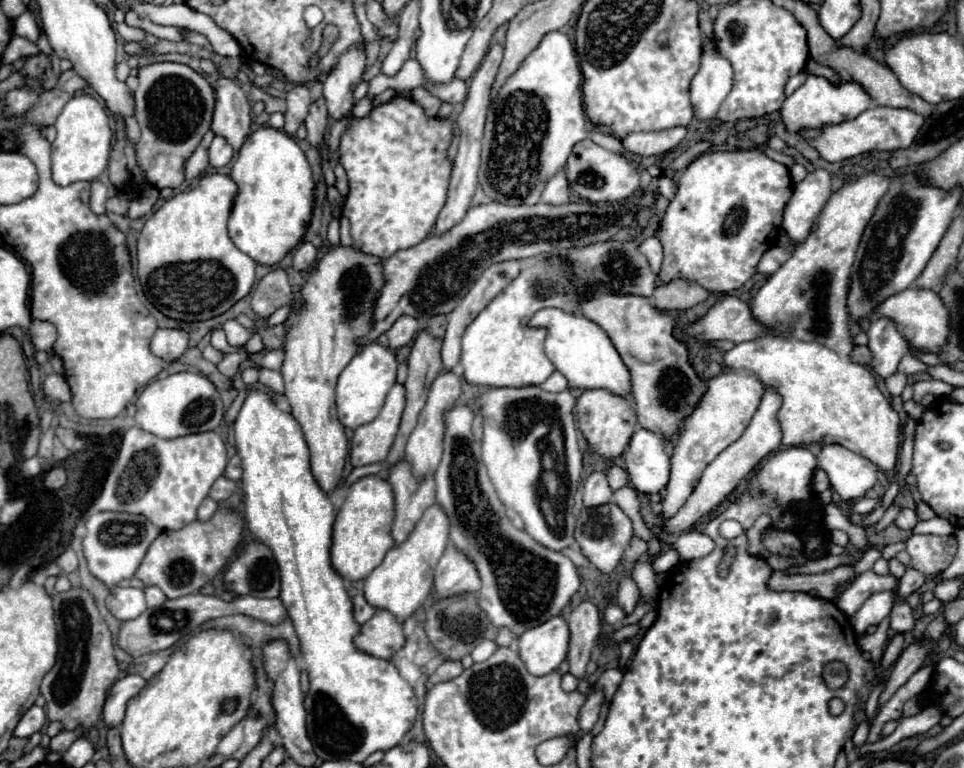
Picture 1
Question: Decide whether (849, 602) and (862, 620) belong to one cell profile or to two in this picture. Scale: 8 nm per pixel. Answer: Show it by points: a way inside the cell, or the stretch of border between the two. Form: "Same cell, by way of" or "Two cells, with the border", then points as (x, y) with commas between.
Two cells, with the border (851, 620), (859, 611), (859, 608), (869, 599), (869, 596), (877, 592), (896, 590)

